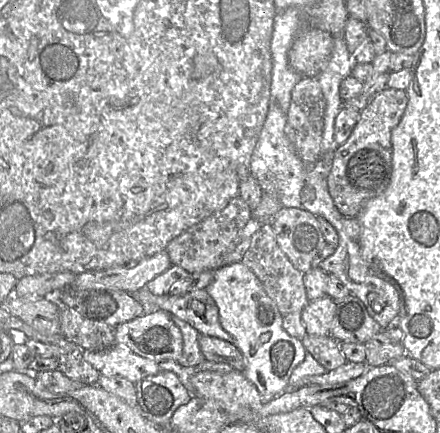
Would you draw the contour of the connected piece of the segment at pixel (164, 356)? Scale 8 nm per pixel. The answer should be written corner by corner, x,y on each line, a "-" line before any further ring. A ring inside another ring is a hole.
161,309
116,326
115,342
156,363
177,361
183,351
180,329

